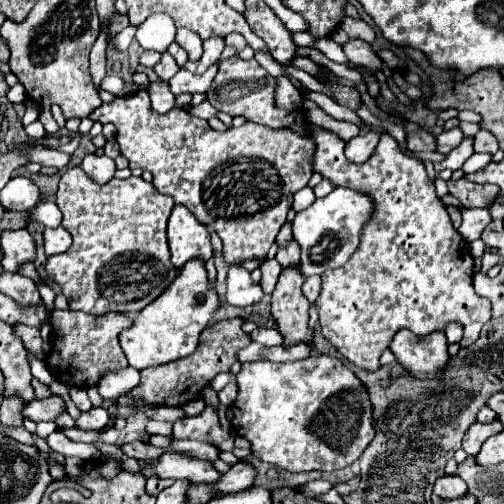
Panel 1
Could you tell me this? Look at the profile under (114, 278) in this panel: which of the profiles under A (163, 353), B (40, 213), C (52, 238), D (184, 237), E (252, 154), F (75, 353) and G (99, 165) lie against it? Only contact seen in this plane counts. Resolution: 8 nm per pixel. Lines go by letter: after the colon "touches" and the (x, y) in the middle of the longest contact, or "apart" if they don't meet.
A: touches (162, 291)
B: touches (60, 210)
C: touches (69, 246)
D: touches (167, 240)
E: touches (163, 194)
F: touches (96, 315)
G: touches (92, 179)

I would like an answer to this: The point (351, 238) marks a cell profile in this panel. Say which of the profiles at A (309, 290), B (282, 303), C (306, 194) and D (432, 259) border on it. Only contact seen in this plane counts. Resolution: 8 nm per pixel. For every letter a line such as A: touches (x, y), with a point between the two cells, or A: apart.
A: touches (313, 275)
B: touches (301, 272)
C: touches (307, 206)
D: touches (359, 230)

